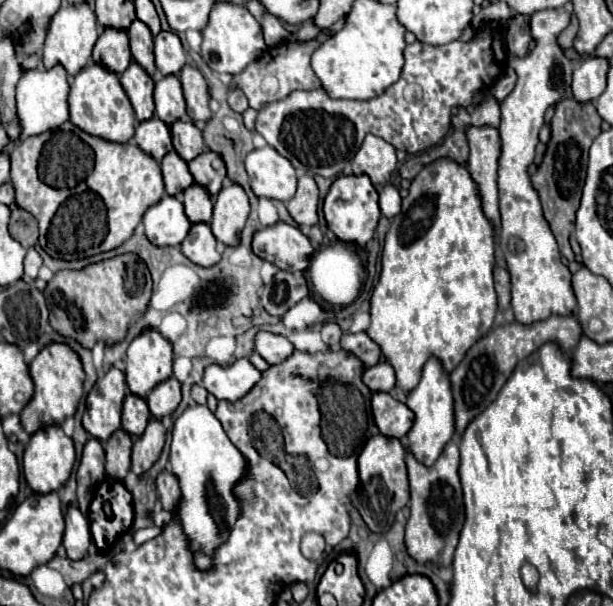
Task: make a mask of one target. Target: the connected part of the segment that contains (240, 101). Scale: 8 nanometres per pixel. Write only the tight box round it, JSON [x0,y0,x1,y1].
[229,88,249,112]

